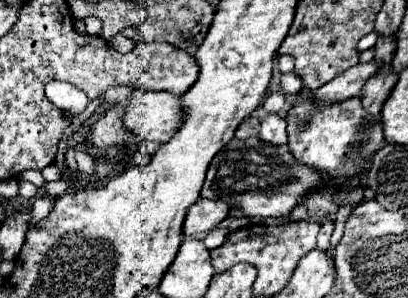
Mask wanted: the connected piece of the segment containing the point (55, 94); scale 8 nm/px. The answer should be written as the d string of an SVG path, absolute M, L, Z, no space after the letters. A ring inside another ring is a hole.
M60 80L48 83L48 86L46 86L46 98L52 104L60 106L62 110L72 112L74 116L80 114L80 112L84 112L86 104L88 104L88 96L80 88L76 88L74 84Z

